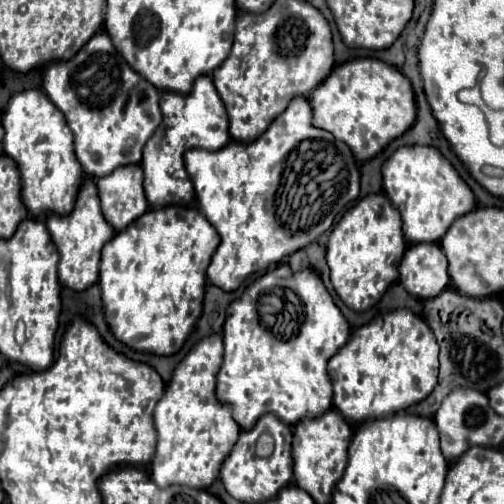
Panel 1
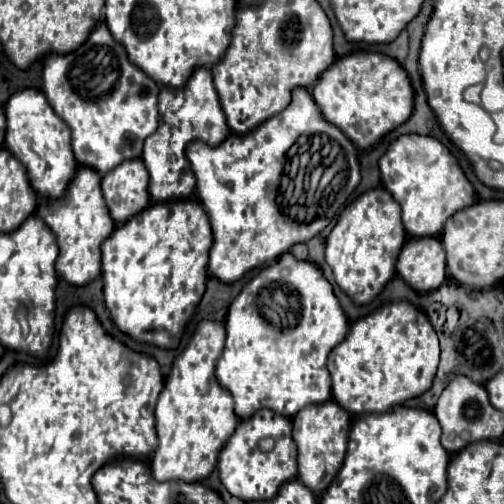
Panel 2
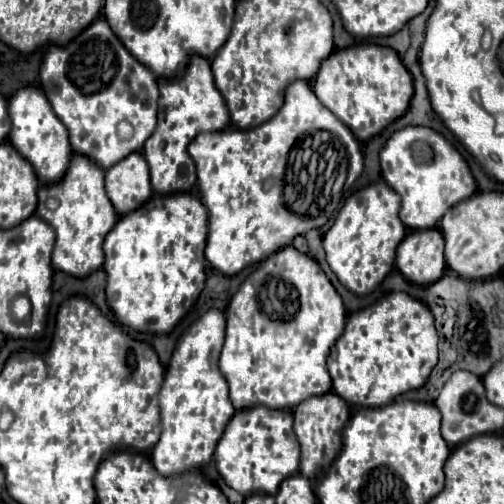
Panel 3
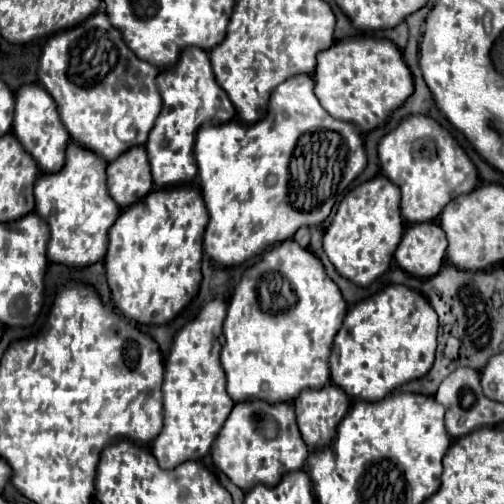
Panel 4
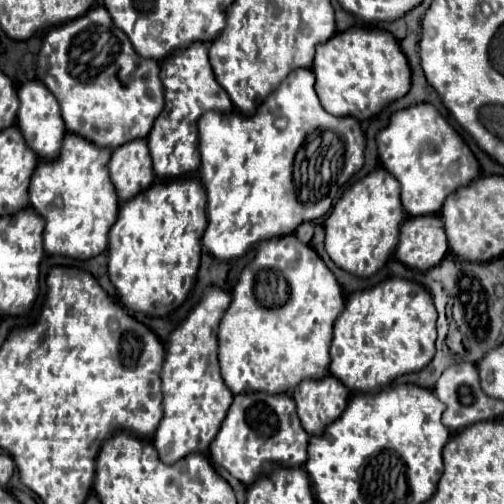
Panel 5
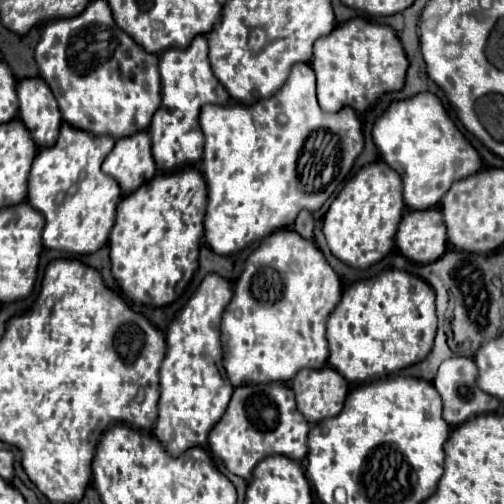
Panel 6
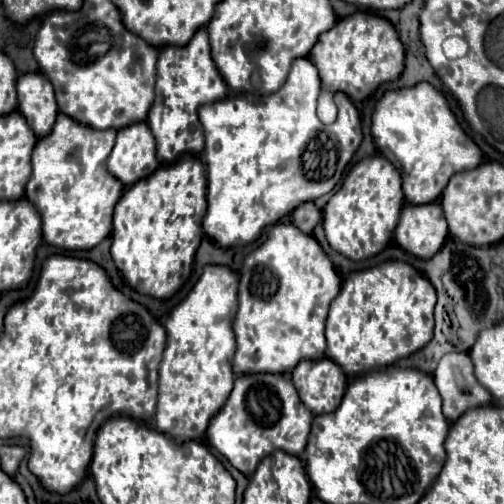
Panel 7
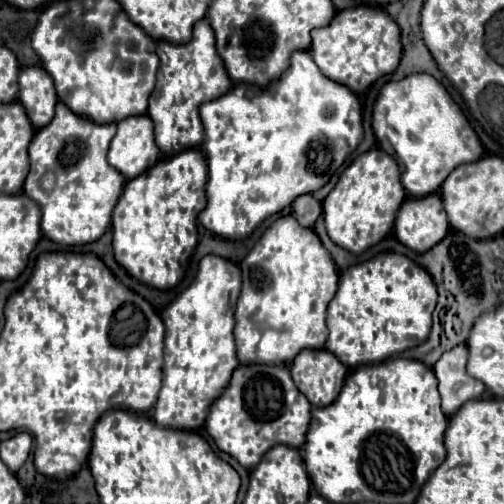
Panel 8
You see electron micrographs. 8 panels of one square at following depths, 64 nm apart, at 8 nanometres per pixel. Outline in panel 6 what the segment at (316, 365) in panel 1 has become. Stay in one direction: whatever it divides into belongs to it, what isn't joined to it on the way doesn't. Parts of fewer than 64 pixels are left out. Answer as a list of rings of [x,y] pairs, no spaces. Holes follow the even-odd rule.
[[[280,228],[276,232],[272,232],[266,242],[262,242],[244,262],[244,272],[240,274],[236,286],[234,286],[234,300],[230,302],[230,306],[226,308],[224,316],[222,316],[222,342],[224,342],[224,368],[228,372],[228,378],[234,386],[240,384],[260,384],[260,382],[290,382],[294,378],[294,374],[300,368],[322,368],[328,360],[328,342],[326,342],[326,320],[328,314],[334,310],[334,306],[338,304],[342,294],[342,284],[338,274],[332,270],[332,266],[326,262],[324,254],[320,252],[320,248],[314,244],[314,240],[304,240],[298,232],[290,230],[290,228]]]

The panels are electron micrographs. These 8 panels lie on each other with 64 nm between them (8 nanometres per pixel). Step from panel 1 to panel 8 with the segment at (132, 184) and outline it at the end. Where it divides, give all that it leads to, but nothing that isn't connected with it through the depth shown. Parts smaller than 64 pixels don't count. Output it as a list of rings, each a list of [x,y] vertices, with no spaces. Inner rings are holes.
[[[148,114],[130,116],[118,122],[118,132],[110,142],[108,162],[120,170],[126,180],[132,180],[146,172],[160,160],[160,148],[156,148],[152,120]]]

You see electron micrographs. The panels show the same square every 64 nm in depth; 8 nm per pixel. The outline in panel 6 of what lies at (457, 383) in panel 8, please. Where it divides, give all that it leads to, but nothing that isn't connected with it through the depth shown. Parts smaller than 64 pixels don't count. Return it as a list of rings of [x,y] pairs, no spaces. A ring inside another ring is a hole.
[[[454,356],[448,358],[440,364],[438,374],[434,378],[434,388],[440,392],[442,402],[444,402],[444,420],[450,426],[458,426],[464,420],[476,416],[476,414],[486,414],[486,412],[496,412],[500,406],[500,400],[496,400],[494,396],[488,396],[484,390],[478,388],[476,384],[476,364],[474,360],[468,360],[464,356]]]

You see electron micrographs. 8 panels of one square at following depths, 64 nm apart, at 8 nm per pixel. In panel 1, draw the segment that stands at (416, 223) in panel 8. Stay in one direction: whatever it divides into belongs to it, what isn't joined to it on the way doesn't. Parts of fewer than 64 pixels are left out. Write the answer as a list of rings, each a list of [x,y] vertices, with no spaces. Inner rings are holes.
[[[410,244],[400,262],[400,282],[412,296],[434,298],[450,282],[446,266],[438,244]]]

